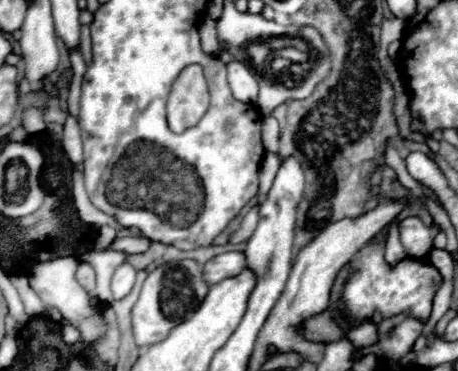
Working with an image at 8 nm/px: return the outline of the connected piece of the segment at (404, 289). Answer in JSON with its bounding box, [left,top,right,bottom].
[343,245,441,319]

